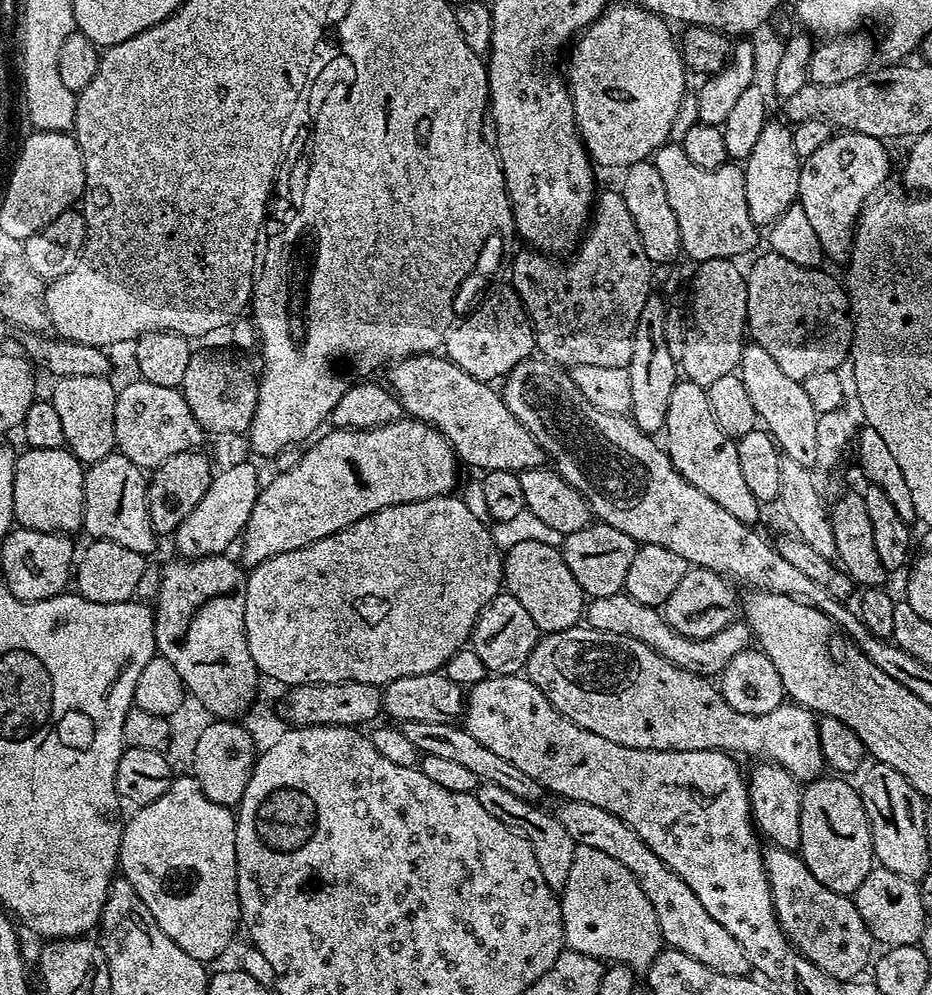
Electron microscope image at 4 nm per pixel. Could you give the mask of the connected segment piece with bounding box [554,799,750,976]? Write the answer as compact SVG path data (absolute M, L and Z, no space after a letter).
M561 799L559 803L554 808L554 815L562 826L566 826L566 834L570 834L577 845L610 854L610 858L622 862L622 866L634 874L638 886L642 886L642 894L646 894L646 898L650 898L650 906L654 906L660 938L667 947L690 954L690 958L702 962L702 966L710 966L710 970L718 970L718 974L749 975L746 950L742 950L734 934L729 934L724 927L718 926L718 922L714 922L714 918L710 918L710 914L706 914L702 902L694 898L694 890L690 890L690 886L686 886L686 882L682 882L682 878L678 878L678 874L674 874L674 870L670 870L670 866L666 866L666 862L662 862L662 858L658 858L658 854L654 854L654 850L650 850L650 846L646 846L646 842L642 842L642 838L638 838L626 822L622 822L622 818L614 818L614 814L610 814L610 810L602 810L602 806L590 806L590 802Z

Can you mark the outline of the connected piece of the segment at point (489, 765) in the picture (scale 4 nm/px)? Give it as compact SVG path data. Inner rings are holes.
M406 722L400 724L399 728L402 734L406 734L407 740L416 747L417 753L458 762L463 768L471 770L477 781L502 786L502 790L510 790L510 794L514 794L514 798L522 798L531 804L540 804L543 796L546 796L546 789L534 778L530 778L530 774L522 774L522 770L518 770L518 766L505 762L500 755L486 750L486 746L482 746L478 742L478 738L474 738L474 734L467 732L459 723Z

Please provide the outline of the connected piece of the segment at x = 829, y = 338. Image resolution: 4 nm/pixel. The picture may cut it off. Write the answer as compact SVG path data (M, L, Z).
M771 250L765 253L746 272L747 335L751 343L762 346L762 350L774 357L774 362L778 362L786 375L801 382L810 378L810 374L837 371L841 367L839 364L843 360L845 363L852 351L852 310L845 285L841 281L839 284L830 273L822 272L819 267L800 266Z

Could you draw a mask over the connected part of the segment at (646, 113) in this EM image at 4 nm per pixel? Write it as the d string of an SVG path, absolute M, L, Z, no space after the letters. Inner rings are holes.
M624 2L621 8L609 7L588 28L579 33L572 57L568 60L566 82L576 106L580 139L593 161L603 156L637 156L639 160L655 157L662 145L669 143L672 127L680 120L678 110L684 105L684 53L677 37L672 37L669 21L663 16Z

